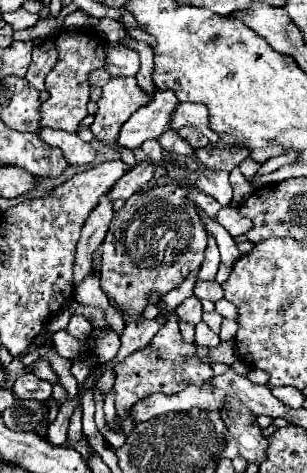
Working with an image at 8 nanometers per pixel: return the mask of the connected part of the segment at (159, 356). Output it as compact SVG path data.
M170 314L168 322L158 330L158 334L154 336L150 346L146 346L144 350L136 350L124 362L116 364L116 368L114 368L114 372L116 372L116 384L114 384L116 412L122 418L124 434L132 432L134 424L128 418L128 412L140 398L154 394L154 392L176 394L190 384L200 386L202 382L206 382L214 376L212 366L204 366L194 354L196 354L196 346L182 340L182 336L178 332L178 318L176 318L176 314Z

